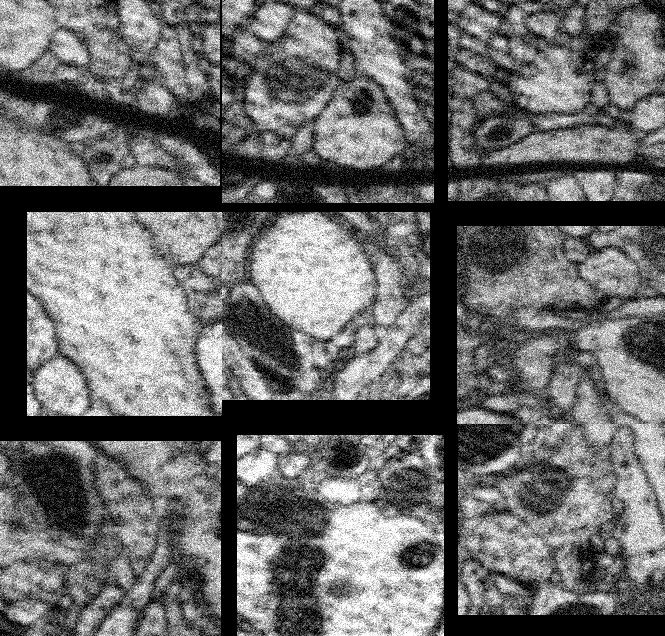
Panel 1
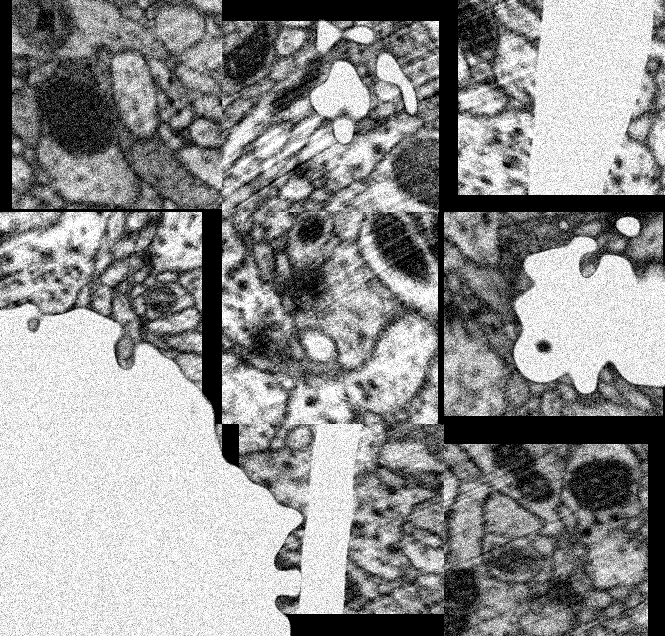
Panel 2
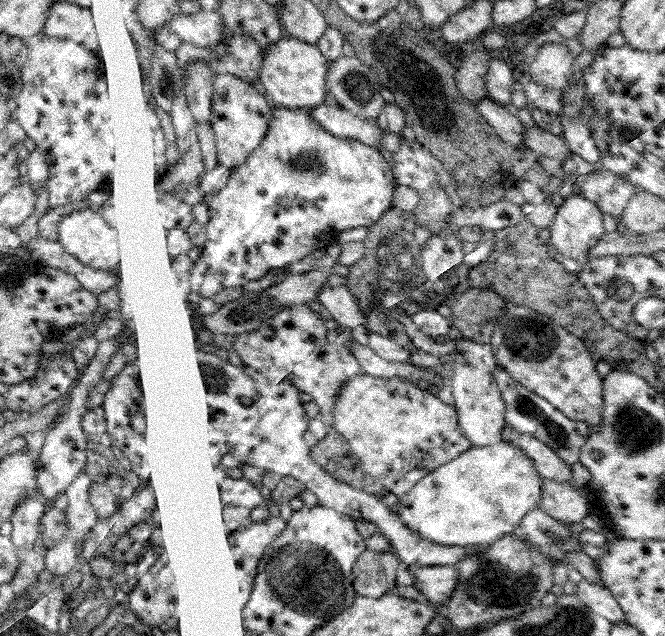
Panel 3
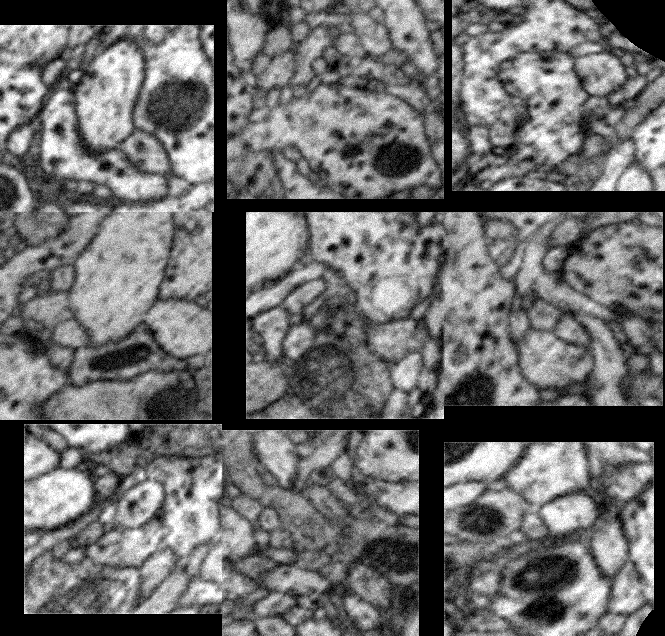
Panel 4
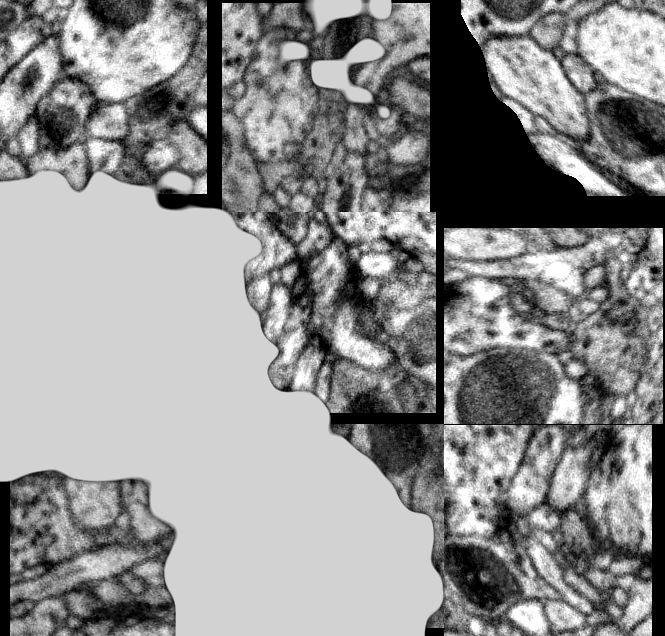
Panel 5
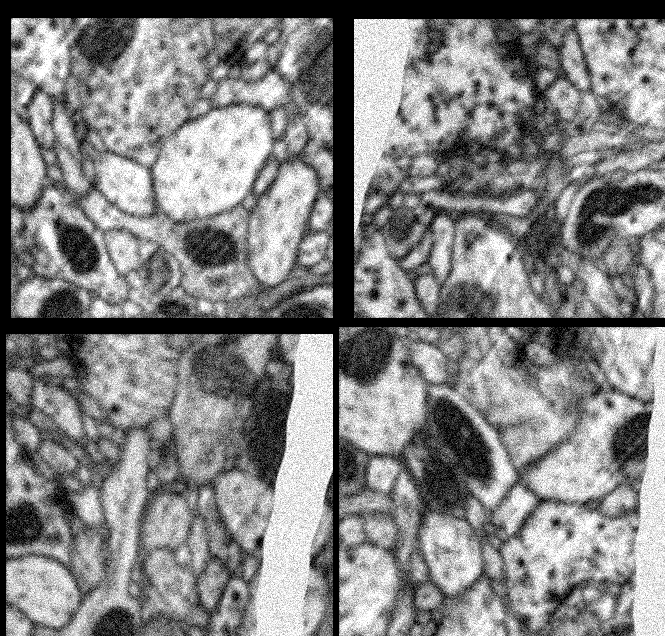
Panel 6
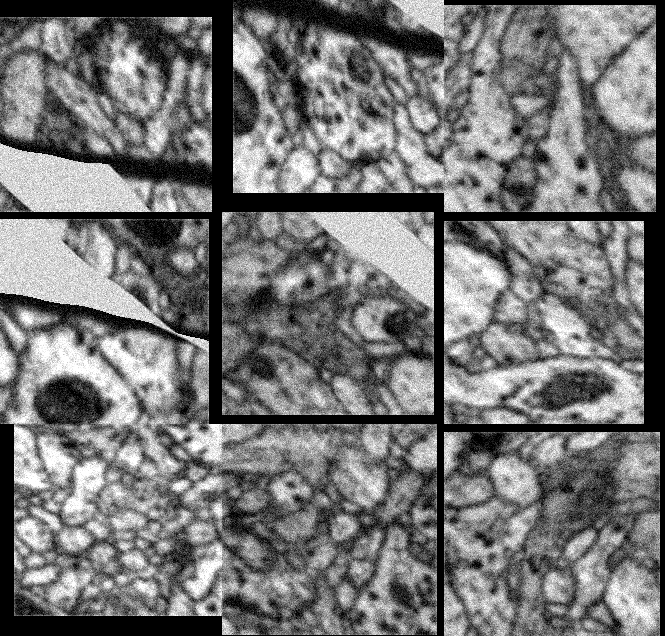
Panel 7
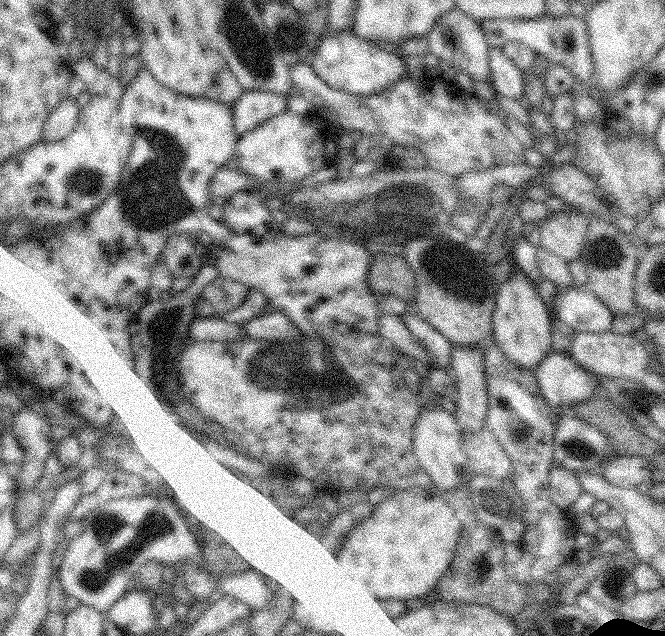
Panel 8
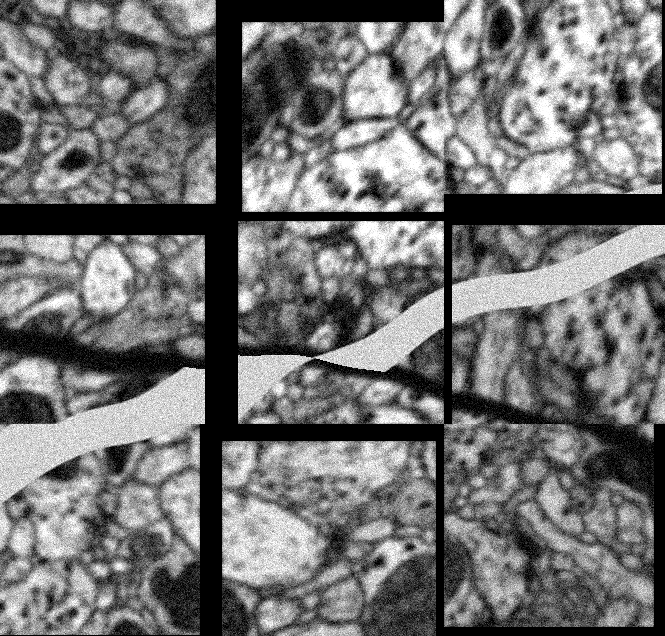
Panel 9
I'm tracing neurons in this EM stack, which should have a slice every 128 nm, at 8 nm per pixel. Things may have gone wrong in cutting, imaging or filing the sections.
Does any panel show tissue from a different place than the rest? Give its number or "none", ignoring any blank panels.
1

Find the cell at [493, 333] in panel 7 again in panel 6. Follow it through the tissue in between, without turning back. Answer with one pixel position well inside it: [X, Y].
[123, 248]

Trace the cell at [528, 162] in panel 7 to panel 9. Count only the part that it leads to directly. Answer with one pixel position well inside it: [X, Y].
[340, 605]

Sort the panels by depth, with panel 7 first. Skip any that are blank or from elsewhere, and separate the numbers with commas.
7, 4, 3, 9, 5, 2, 6, 8

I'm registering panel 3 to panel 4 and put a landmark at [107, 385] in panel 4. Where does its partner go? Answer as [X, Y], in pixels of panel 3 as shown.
[564, 406]

